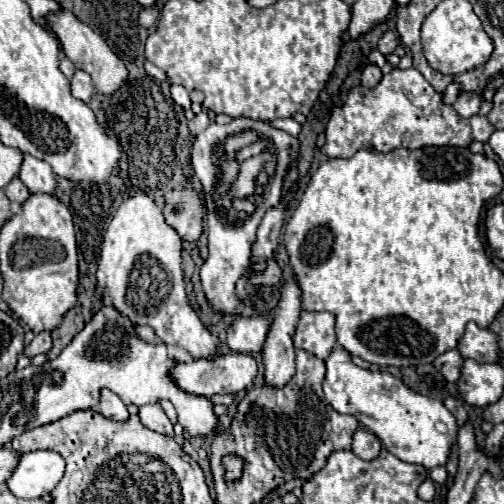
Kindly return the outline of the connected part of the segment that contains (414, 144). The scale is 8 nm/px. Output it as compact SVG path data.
M394 68L392 72L384 74L382 80L378 82L376 88L364 88L356 86L350 90L346 102L342 106L334 106L330 112L330 118L326 122L326 144L322 146L322 154L328 158L352 158L358 148L374 148L376 152L392 152L396 148L406 148L406 150L416 150L424 146L458 146L458 148L468 148L474 140L478 142L488 142L488 138L494 134L494 124L488 122L486 116L470 116L462 118L456 114L454 106L442 102L440 92L436 92L424 76L416 68L400 70Z

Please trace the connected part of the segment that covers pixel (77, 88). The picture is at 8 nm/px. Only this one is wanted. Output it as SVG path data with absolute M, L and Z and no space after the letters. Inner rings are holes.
M76 70L74 76L72 76L72 94L82 100L82 102L88 102L94 94L94 84L92 84L92 78L84 72L84 70Z

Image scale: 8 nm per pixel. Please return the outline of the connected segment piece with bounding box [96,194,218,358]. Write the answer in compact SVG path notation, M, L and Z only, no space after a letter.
M146 194L128 198L114 214L104 234L96 266L96 296L110 298L110 304L132 320L134 326L150 326L164 344L186 348L194 358L212 358L218 338L212 336L192 308L182 278L182 240L164 222L160 206Z

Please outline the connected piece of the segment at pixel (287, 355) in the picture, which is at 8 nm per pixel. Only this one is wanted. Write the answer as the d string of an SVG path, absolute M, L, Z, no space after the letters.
M288 282L282 288L280 302L272 308L270 316L272 326L262 352L266 366L264 380L270 386L284 386L296 372L292 346L292 330L296 330L296 318L300 316L300 288L296 282Z

